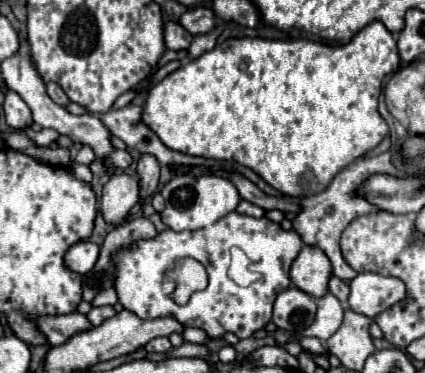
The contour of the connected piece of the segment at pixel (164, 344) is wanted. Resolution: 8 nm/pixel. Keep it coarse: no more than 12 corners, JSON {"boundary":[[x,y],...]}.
{"boundary":[[167,337],[151,339],[145,347],[147,353],[165,353],[171,349]]}

